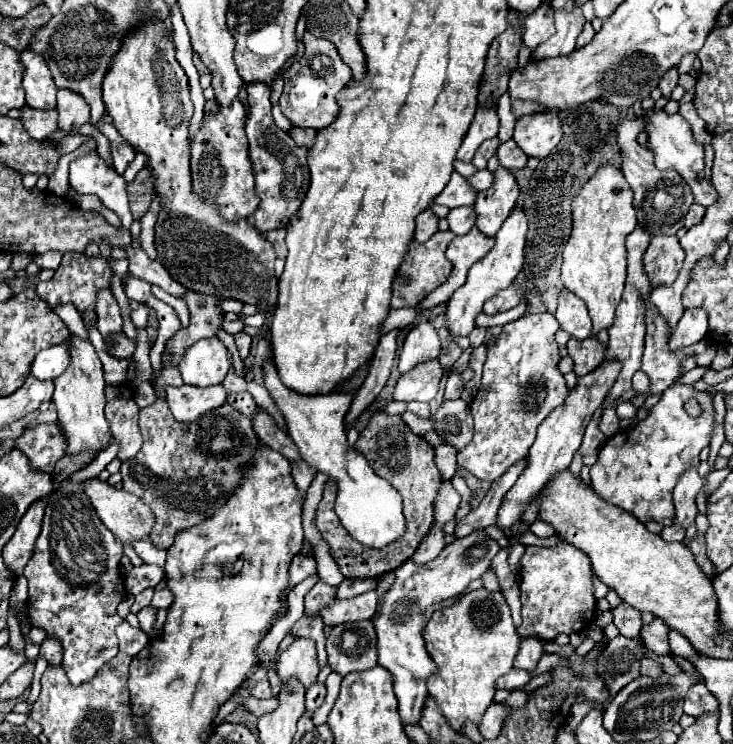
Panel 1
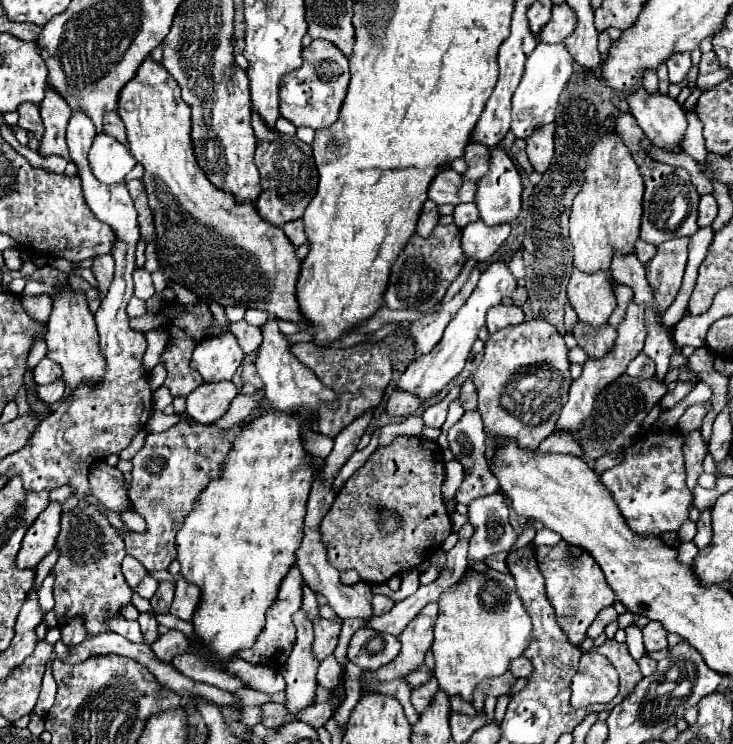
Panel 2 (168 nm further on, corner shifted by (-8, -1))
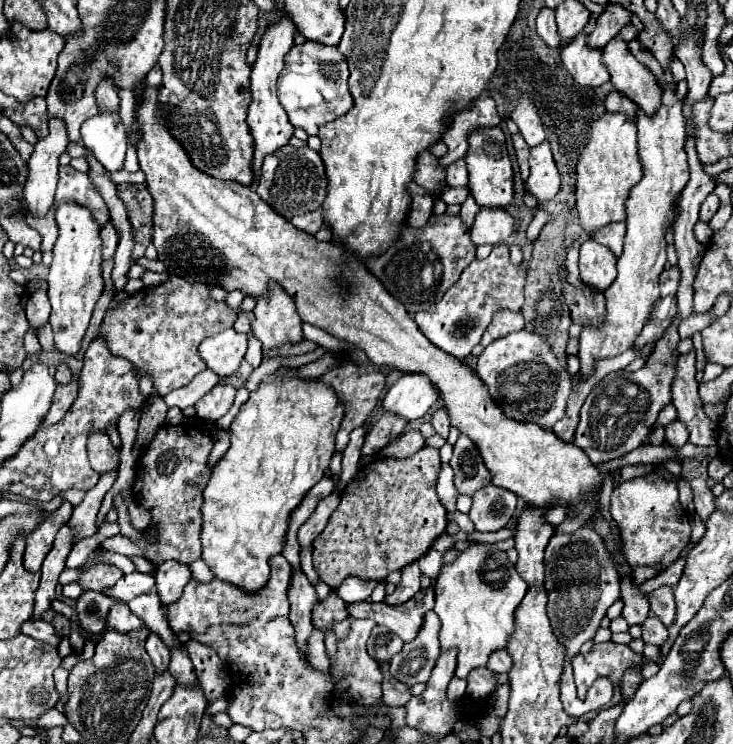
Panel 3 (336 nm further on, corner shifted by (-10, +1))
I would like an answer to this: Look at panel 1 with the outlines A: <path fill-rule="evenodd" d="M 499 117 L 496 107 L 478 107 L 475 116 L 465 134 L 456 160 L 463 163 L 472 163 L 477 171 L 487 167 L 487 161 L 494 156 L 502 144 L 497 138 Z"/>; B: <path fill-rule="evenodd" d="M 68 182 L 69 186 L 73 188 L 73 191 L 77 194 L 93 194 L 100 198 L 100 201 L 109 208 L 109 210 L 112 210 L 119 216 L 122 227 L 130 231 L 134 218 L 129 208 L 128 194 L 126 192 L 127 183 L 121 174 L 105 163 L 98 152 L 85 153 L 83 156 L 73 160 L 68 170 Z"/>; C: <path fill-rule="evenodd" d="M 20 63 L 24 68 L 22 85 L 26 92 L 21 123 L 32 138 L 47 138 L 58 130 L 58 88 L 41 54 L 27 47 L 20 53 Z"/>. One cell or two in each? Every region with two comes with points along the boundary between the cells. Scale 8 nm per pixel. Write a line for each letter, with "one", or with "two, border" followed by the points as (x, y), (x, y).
A: two, border (496, 136), (488, 137), (478, 147), (472, 157), (472, 162)
B: one
C: two, border (26, 106), (39, 109), (55, 108)

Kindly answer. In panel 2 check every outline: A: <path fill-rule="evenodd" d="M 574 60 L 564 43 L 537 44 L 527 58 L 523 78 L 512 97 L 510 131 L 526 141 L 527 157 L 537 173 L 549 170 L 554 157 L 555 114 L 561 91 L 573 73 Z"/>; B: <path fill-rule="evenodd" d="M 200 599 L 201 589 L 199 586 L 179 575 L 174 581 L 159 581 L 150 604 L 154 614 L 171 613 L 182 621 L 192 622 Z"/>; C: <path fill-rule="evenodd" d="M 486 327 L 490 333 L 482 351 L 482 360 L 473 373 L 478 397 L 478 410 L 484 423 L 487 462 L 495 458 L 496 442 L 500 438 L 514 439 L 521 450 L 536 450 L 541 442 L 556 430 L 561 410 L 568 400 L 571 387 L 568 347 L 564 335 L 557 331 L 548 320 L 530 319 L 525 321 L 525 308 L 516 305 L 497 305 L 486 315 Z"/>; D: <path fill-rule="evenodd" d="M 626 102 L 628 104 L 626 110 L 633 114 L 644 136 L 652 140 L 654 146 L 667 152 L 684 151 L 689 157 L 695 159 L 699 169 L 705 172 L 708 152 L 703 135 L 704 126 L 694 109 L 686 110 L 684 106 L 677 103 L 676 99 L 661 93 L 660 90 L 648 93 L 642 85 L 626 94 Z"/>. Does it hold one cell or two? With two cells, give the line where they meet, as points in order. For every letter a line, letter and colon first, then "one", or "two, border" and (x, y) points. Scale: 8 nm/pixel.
A: two, border (553, 122), (540, 126), (524, 140)
B: two, border (174, 580), (175, 586), (168, 609), (169, 612)
C: two, border (525, 321), (497, 329), (490, 334)
D: two, border (686, 110), (684, 115), (687, 124), (680, 142), (682, 150)

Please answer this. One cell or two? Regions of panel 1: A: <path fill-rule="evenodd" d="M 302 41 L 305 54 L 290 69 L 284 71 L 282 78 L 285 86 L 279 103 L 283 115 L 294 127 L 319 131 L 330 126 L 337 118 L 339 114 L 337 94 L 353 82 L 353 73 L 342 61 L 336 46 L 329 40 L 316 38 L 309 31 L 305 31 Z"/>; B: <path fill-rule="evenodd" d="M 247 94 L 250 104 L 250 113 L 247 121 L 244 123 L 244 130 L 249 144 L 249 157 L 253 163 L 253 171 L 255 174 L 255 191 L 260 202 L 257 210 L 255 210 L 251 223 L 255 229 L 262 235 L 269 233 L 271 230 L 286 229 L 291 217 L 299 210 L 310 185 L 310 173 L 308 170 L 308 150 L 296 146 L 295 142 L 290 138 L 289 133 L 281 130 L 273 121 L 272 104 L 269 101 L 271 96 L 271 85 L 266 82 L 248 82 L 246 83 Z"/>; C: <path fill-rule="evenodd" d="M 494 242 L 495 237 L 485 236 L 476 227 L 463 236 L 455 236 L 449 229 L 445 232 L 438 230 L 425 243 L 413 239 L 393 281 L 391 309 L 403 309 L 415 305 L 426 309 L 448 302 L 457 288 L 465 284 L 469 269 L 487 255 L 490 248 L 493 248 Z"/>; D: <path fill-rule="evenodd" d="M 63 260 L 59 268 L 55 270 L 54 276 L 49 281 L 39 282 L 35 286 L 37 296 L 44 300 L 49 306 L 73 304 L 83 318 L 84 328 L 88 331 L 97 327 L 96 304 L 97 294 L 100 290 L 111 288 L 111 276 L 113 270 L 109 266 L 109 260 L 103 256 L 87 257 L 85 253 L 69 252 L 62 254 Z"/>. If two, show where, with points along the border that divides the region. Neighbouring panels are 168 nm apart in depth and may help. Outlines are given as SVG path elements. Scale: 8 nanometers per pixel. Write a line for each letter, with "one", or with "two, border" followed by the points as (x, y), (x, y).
A: one
B: one
C: two, border (455, 236), (445, 251), (445, 257), (451, 265), (450, 272), (438, 286), (415, 304)
D: one

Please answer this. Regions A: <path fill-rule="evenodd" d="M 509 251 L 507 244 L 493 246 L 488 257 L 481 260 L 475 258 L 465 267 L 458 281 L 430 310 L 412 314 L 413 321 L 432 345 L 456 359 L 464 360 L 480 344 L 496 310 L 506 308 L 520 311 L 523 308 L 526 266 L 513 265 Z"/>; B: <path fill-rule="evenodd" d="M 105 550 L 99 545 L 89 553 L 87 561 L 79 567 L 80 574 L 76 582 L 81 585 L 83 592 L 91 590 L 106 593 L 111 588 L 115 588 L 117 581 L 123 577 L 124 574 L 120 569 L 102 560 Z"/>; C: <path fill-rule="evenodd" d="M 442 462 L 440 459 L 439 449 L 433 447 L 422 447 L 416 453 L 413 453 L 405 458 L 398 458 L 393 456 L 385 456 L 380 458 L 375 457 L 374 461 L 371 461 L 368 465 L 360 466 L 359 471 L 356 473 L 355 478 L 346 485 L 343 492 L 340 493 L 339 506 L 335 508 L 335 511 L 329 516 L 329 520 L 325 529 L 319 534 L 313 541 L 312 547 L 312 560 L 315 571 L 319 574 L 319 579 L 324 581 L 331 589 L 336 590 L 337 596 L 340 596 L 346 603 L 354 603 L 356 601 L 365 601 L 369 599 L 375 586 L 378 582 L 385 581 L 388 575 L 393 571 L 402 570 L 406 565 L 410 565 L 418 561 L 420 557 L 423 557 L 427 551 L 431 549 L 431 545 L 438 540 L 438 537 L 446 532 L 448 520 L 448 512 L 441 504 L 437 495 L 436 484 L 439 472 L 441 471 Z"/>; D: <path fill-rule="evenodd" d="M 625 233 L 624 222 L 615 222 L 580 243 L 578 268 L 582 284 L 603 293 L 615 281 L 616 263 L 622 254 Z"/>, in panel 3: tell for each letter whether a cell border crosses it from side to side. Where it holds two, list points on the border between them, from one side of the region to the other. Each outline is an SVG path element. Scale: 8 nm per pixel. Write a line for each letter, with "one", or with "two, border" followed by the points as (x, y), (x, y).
A: one
B: one
C: two, border (377, 582), (356, 575), (350, 575), (338, 585), (336, 590)
D: two, border (592, 237), (607, 247), (617, 258)

